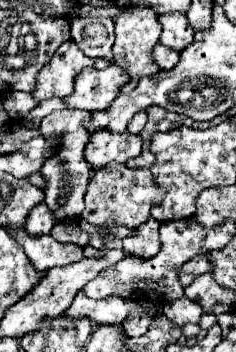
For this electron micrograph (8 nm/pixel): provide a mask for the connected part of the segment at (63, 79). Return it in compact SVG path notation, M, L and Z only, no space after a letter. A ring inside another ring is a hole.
M66 40L54 52L52 60L38 72L36 88L34 88L32 96L36 98L36 102L42 102L46 98L54 98L54 96L68 96L68 94L72 94L74 78L78 76L78 72L82 72L86 68L104 70L110 64L112 62L106 58L84 56L84 52L76 46L76 42Z

